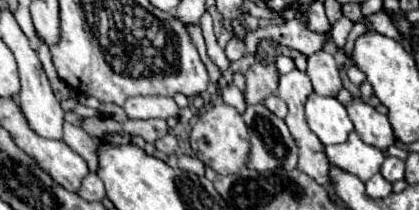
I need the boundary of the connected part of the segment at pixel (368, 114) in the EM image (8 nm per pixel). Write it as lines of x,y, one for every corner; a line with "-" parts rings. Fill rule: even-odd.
355,98
347,106
347,112
351,122
355,124
355,132
361,136
365,144
379,148
381,152
395,144
395,134
387,116
379,114
373,106
365,104
361,98

